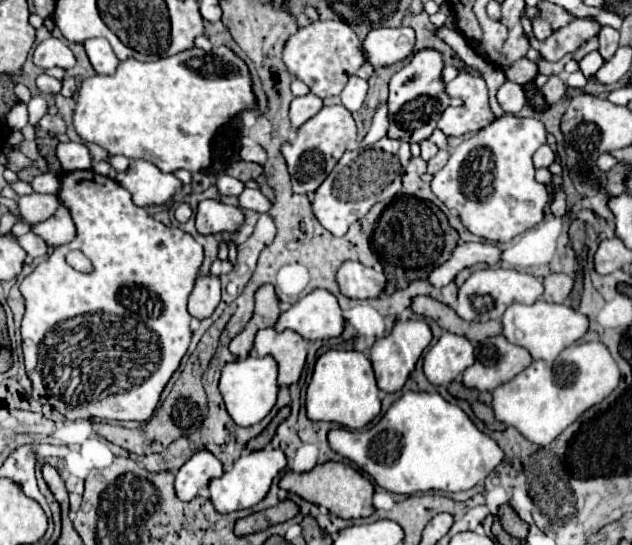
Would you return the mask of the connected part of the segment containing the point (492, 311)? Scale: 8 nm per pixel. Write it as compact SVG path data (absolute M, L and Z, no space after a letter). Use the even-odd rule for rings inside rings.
M485 268L473 272L465 284L459 288L459 304L457 314L463 320L471 322L487 322L487 320L501 320L507 306L513 302L521 304L533 304L541 298L544 292L542 279L535 278L531 274L521 274L517 270L505 270L505 268Z

